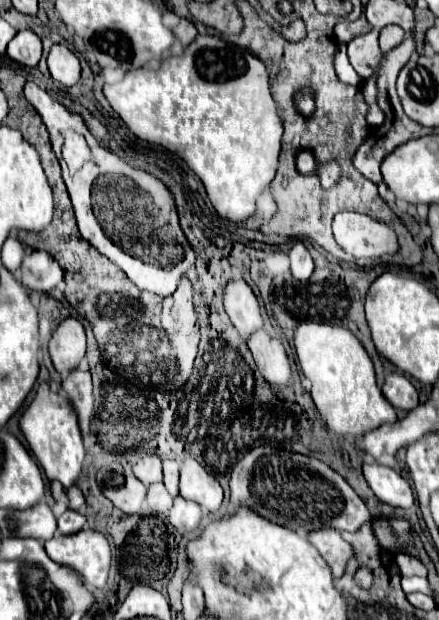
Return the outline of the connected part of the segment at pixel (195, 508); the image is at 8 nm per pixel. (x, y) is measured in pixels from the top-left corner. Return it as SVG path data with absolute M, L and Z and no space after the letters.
M176 497L168 519L180 533L190 533L190 531L196 531L200 527L202 509L200 509L198 503L192 503L192 501L186 501L182 497Z

